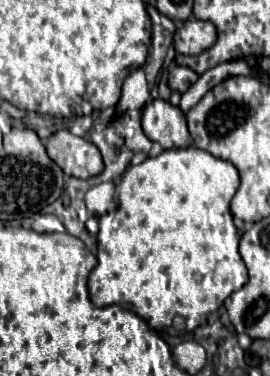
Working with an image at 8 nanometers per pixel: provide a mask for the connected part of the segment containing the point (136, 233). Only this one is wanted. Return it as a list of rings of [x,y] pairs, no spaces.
[[[195,146],[163,150],[159,156],[131,166],[116,186],[115,211],[99,218],[98,262],[89,274],[91,302],[95,306],[125,306],[157,332],[171,326],[171,320],[177,314],[185,318],[187,332],[201,326],[211,312],[219,310],[231,292],[241,289],[247,282],[247,268],[237,250],[237,228],[229,212],[229,202],[237,188],[237,168]]]

